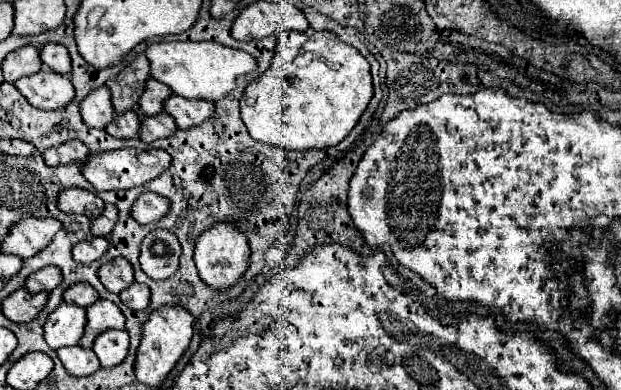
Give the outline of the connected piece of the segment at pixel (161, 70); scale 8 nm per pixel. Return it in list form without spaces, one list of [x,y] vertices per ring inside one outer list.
[[[187,41],[187,43],[153,43],[145,51],[151,63],[151,77],[159,83],[167,85],[175,95],[187,99],[207,99],[217,101],[225,97],[231,89],[235,89],[235,79],[239,75],[251,73],[257,69],[255,59],[239,49],[231,49],[213,41]]]

